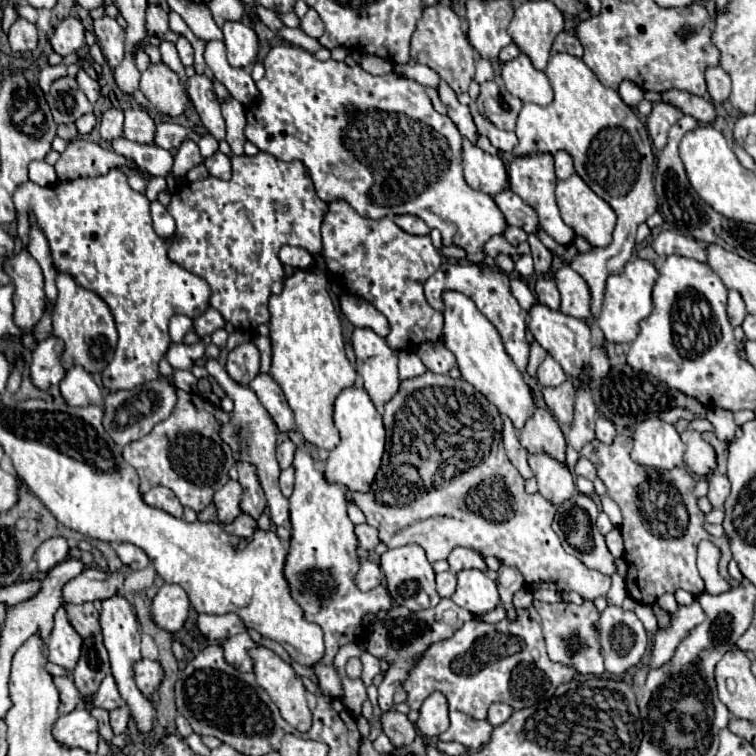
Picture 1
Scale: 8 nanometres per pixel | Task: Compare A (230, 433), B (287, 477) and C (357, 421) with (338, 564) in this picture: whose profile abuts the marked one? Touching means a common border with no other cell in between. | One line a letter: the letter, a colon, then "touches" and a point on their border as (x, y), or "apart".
A: touches (289, 513)
B: touches (293, 480)
C: touches (332, 481)

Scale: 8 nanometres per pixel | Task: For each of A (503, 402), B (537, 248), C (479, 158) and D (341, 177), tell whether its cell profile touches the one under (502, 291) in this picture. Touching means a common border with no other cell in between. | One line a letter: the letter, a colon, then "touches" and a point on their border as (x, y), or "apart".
A: touches (488, 320)
B: apart
C: apart
D: touches (473, 262)

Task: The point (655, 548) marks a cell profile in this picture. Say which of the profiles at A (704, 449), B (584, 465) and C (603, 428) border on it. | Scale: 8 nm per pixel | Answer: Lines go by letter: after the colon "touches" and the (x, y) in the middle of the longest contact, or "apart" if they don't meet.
A: touches (691, 472)
B: touches (591, 461)
C: touches (605, 442)

